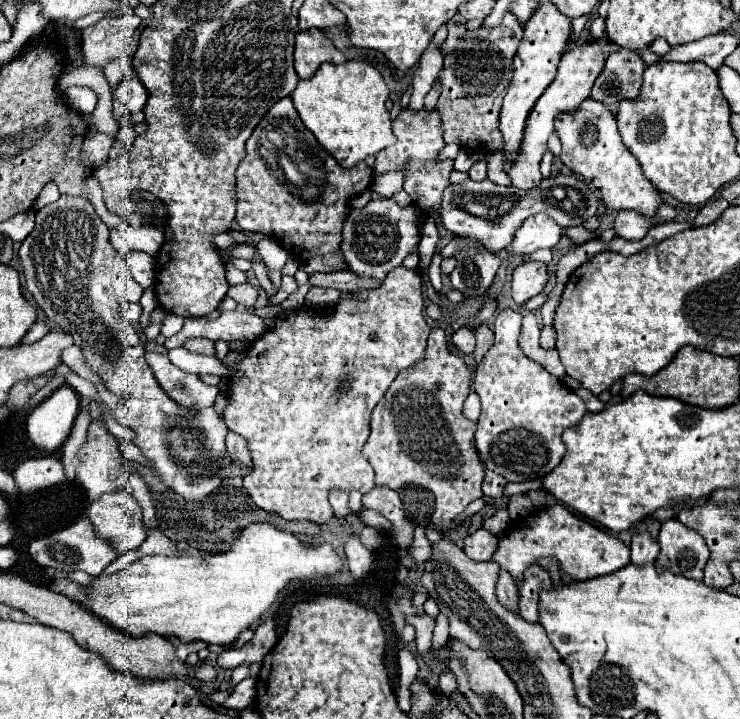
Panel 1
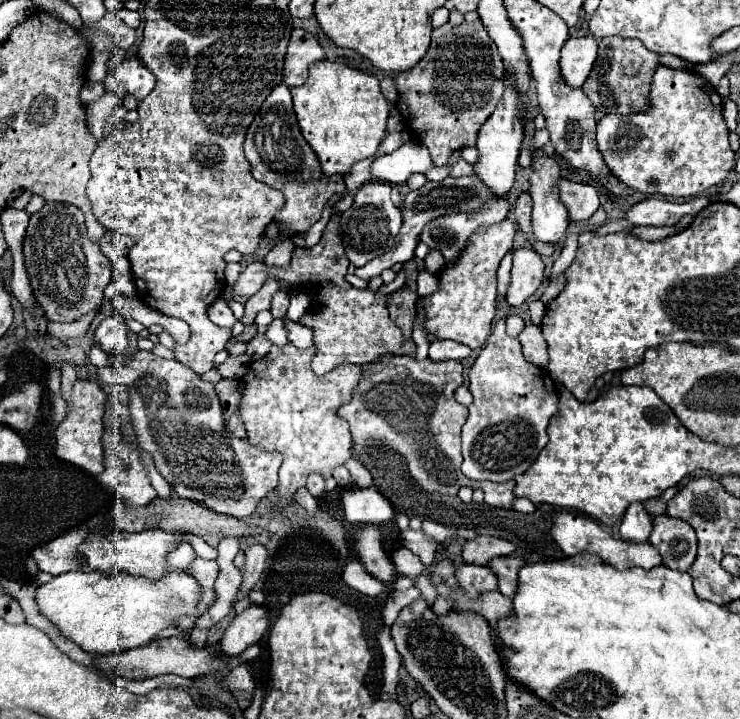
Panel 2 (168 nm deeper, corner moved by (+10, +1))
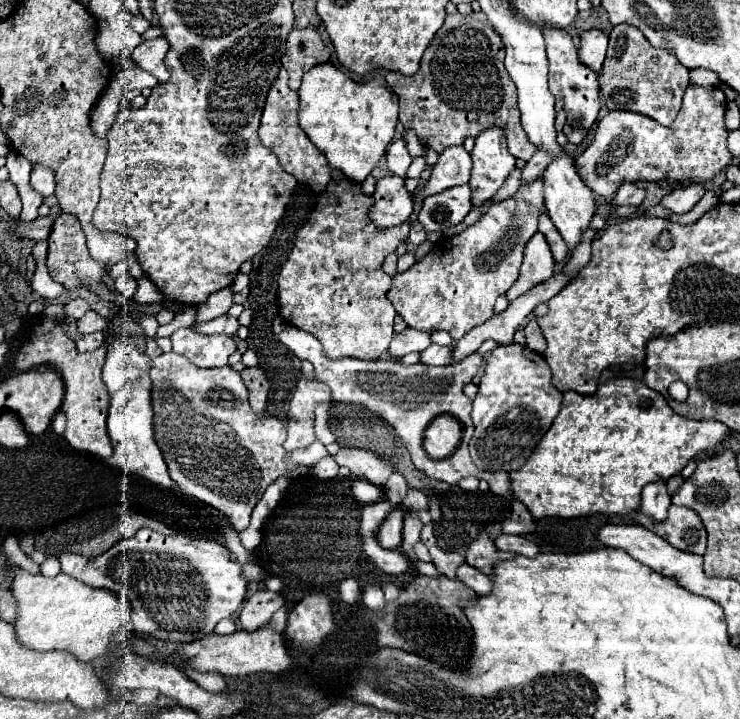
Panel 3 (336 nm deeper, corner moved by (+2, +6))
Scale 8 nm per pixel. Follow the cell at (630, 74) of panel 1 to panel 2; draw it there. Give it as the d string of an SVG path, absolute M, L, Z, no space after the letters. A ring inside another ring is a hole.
M605 37L599 41L599 55L591 69L589 79L581 87L583 93L591 99L597 111L609 115L629 115L639 113L649 107L649 91L653 83L653 73L661 67L659 55L641 47L639 39L621 39L621 37Z

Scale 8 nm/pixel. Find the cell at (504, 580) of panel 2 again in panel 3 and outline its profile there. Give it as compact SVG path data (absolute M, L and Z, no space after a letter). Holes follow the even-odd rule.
M481 534L467 550L465 558L471 566L479 568L481 572L485 574L493 574L493 566L501 560L509 560L513 558L515 554L513 552L501 552L493 546L493 540L489 540L485 534Z

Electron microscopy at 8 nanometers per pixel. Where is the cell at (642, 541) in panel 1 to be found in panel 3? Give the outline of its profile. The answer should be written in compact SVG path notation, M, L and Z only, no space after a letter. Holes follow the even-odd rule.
M655 482L655 484L647 484L643 488L643 494L641 494L641 506L639 510L643 514L647 514L649 518L661 522L667 518L667 508L671 504L671 498L667 494L667 488L665 488L665 482Z

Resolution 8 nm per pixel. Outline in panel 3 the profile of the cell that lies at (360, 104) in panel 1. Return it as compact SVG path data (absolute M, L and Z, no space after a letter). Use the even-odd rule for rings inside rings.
M331 62L317 64L303 76L303 84L299 88L299 106L299 124L303 132L323 152L331 168L339 168L347 178L355 182L363 182L387 150L395 134L399 112L398 97L388 87L384 77L376 74L366 82L355 82Z

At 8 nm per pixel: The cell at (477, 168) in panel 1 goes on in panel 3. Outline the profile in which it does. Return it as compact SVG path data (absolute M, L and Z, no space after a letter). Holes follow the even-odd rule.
M453 146L449 150L445 150L437 164L433 166L431 178L427 182L427 186L423 188L421 194L413 196L415 200L415 210L413 216L409 218L411 224L417 222L417 214L419 214L419 202L427 196L427 194L435 194L441 192L443 188L451 188L451 186L459 186L459 184L467 184L469 182L469 174L471 174L471 156L463 146Z

